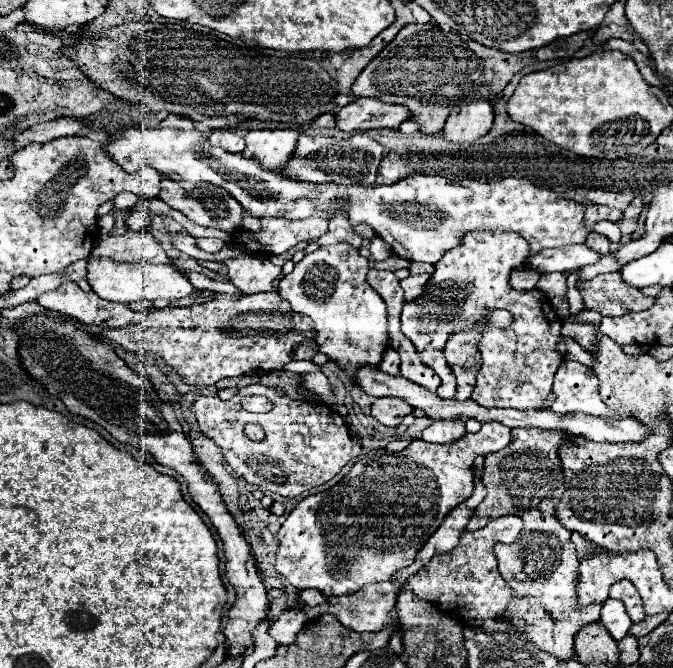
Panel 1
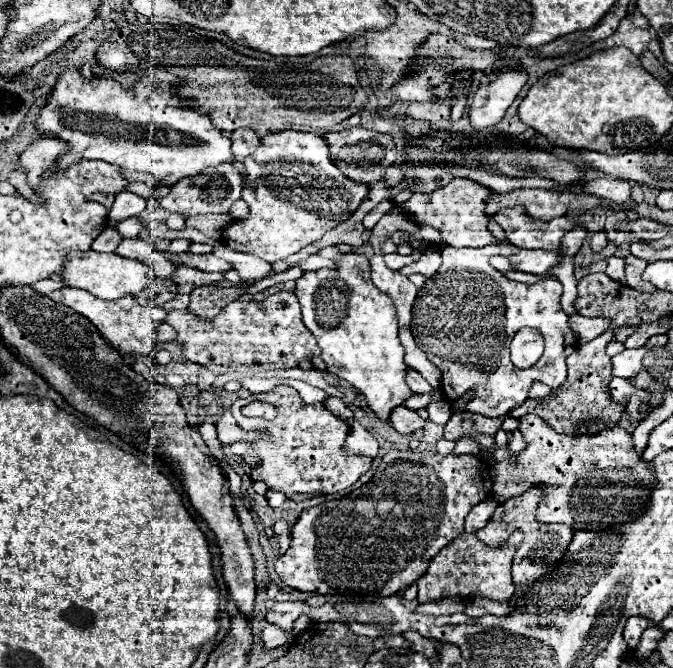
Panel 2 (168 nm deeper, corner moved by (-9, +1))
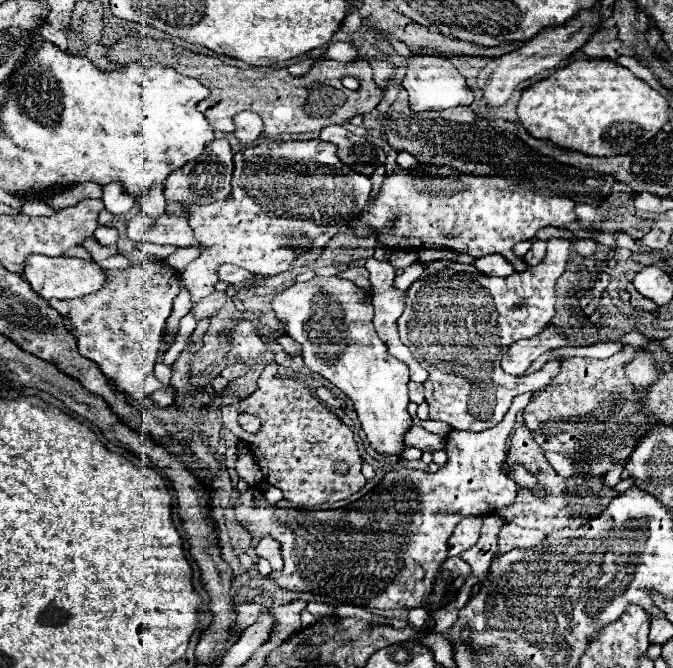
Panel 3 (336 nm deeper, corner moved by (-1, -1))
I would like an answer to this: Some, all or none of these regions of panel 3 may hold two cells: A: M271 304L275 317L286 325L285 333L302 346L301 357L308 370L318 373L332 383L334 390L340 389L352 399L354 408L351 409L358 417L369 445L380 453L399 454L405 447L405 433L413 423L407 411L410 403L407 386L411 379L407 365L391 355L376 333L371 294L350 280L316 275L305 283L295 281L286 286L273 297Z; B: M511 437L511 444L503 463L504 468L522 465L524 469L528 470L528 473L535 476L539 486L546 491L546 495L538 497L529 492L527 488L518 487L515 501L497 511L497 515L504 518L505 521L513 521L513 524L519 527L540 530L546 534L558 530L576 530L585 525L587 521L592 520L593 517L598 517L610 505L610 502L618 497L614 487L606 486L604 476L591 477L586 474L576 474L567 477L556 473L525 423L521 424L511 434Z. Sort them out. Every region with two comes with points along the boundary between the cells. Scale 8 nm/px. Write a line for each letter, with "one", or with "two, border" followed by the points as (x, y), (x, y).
A: one
B: one

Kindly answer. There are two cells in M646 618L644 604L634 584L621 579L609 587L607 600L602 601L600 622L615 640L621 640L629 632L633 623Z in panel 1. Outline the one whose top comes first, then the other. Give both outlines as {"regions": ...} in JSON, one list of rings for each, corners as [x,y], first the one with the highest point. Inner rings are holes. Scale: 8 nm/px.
{"regions":[[[[621,579],[619,582],[615,582],[609,587],[608,598],[621,601],[633,623],[642,622],[646,618],[641,596],[631,581]]],[[[611,598],[602,601],[600,622],[605,625],[615,640],[623,639],[633,624],[627,615],[625,605],[621,601]]]]}

